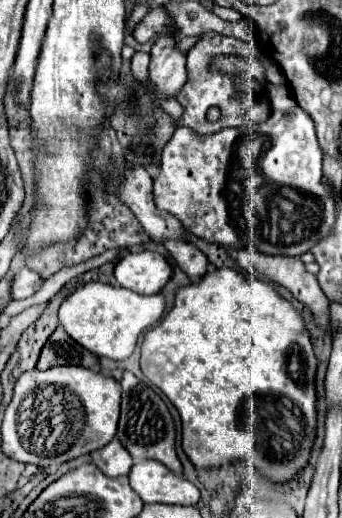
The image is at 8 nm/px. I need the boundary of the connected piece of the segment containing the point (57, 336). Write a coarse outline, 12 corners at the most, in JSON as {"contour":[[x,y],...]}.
{"contour":[[63,328],[43,346],[37,368],[67,364],[99,370],[99,356]]}

